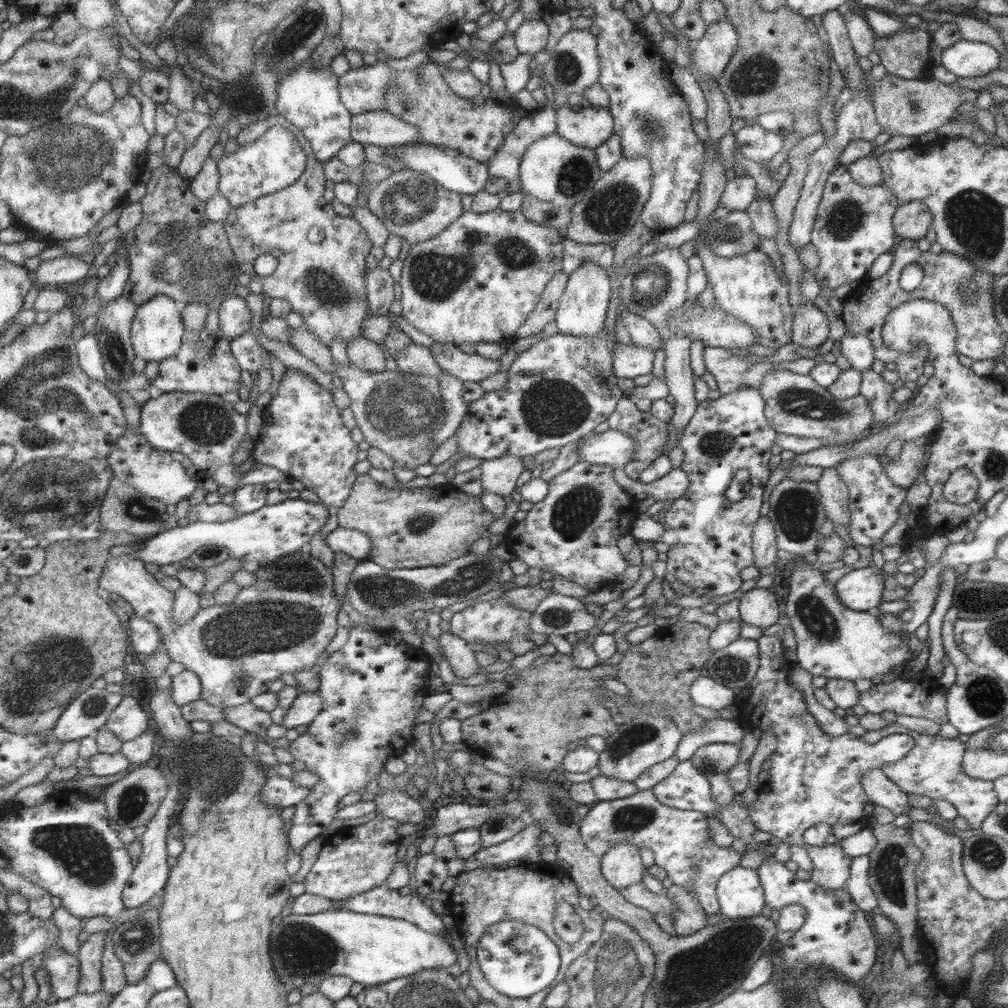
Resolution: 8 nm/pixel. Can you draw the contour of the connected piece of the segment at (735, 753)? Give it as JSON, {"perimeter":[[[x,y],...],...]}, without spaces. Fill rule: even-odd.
{"perimeter":[[[715,743],[700,747],[688,762],[705,777],[729,771],[739,760],[740,744]]]}

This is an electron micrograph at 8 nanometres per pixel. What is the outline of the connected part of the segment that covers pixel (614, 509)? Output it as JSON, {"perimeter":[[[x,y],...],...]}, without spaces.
{"perimeter":[[[577,461],[571,468],[563,470],[559,474],[553,476],[548,480],[548,493],[541,502],[535,502],[532,504],[531,509],[526,512],[525,518],[519,522],[511,523],[510,528],[505,532],[503,543],[506,545],[507,550],[512,554],[513,558],[521,560],[527,564],[528,567],[538,568],[541,572],[551,572],[552,574],[559,574],[561,578],[565,580],[575,582],[579,584],[588,591],[589,587],[595,586],[597,584],[596,590],[601,590],[610,587],[611,580],[618,577],[622,573],[627,564],[623,560],[623,556],[620,554],[617,548],[617,541],[623,536],[630,534],[630,524],[634,518],[640,514],[638,508],[639,501],[633,497],[630,493],[626,493],[623,488],[621,488],[615,479],[612,477],[613,467],[602,465],[602,464],[591,464],[590,462]]]}

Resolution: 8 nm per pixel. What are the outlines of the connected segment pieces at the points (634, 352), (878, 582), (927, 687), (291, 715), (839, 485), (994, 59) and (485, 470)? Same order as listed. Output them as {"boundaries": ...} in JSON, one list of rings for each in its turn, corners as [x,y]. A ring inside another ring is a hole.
{"boundaries":[[[[615,344],[611,366],[614,375],[619,379],[631,380],[652,372],[654,352],[635,344]]],[[[873,567],[851,569],[833,584],[842,605],[856,611],[874,611],[882,602],[882,572]]],[[[922,671],[912,677],[903,676],[900,672],[885,678],[883,682],[872,684],[868,690],[858,693],[858,703],[867,713],[893,712],[903,716],[915,716],[933,720],[938,725],[948,722],[946,713],[945,691],[939,689],[939,684]]],[[[315,691],[300,692],[291,703],[279,725],[289,729],[308,725],[322,709],[322,698]]],[[[824,469],[816,483],[828,520],[841,524],[848,532],[848,488],[839,478],[837,469]]],[[[959,39],[940,55],[941,66],[955,77],[983,77],[997,69],[999,53],[984,42]]],[[[505,455],[482,460],[481,482],[483,490],[499,496],[509,496],[515,488],[515,480],[523,472],[524,466],[518,456]]]]}

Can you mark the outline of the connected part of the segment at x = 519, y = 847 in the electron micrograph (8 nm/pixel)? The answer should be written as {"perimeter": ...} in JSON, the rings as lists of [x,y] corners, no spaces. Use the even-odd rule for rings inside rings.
{"perimeter":[[[537,823],[525,824],[523,830],[509,839],[488,846],[481,847],[472,854],[471,859],[477,860],[483,865],[497,866],[503,862],[519,863],[525,860],[535,862],[538,860],[538,850],[542,847],[537,845],[538,837],[542,834],[541,827]]]}

